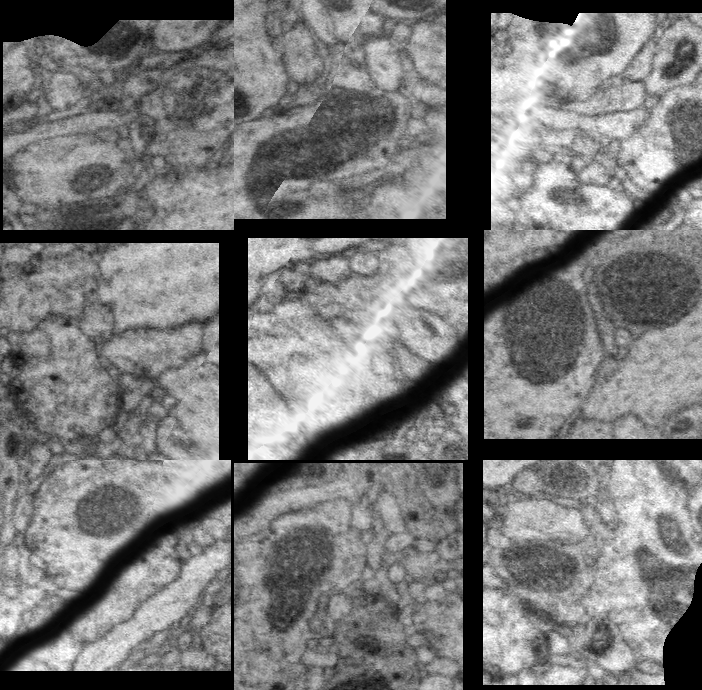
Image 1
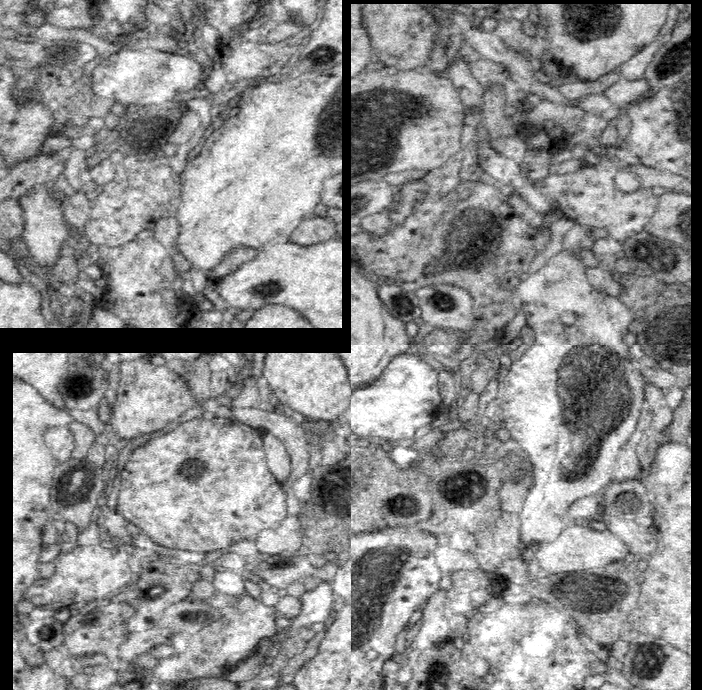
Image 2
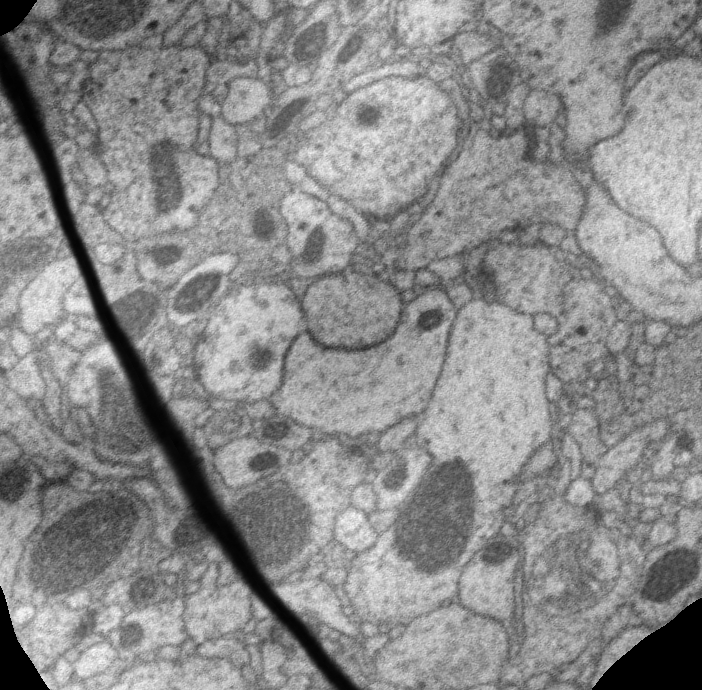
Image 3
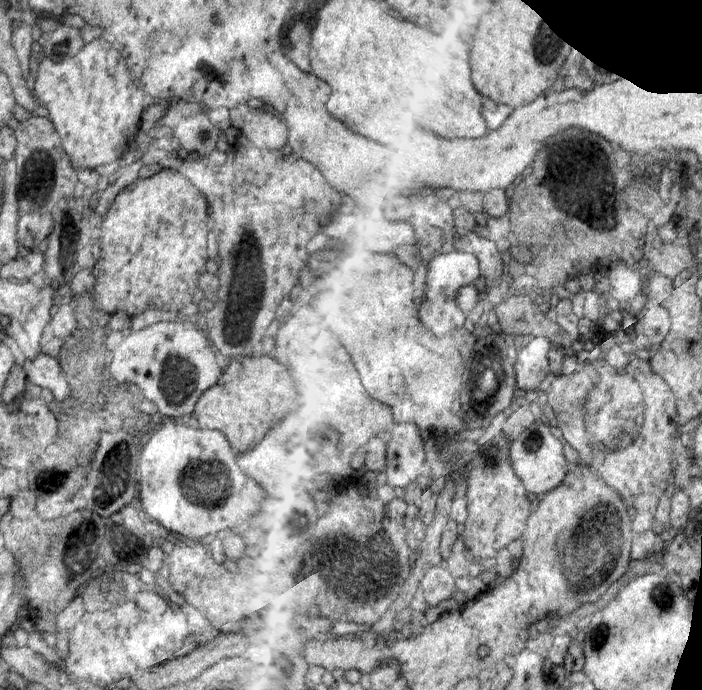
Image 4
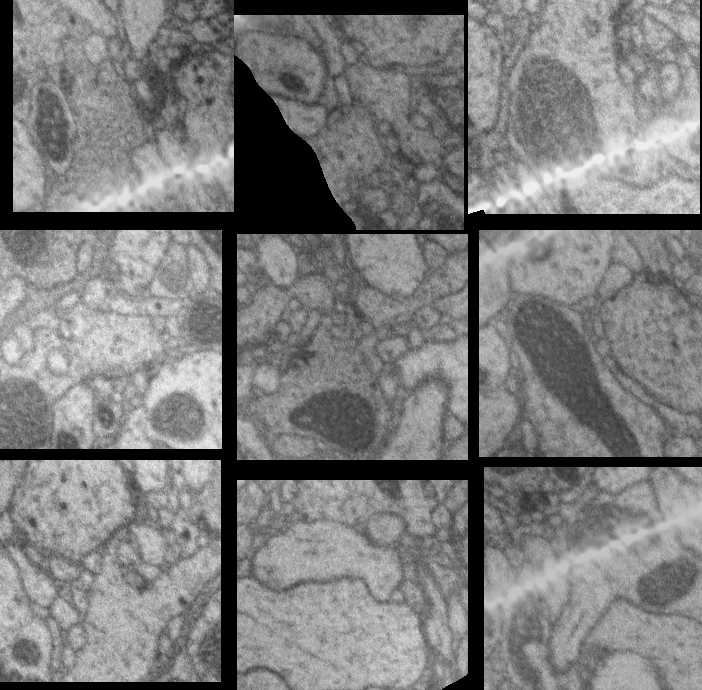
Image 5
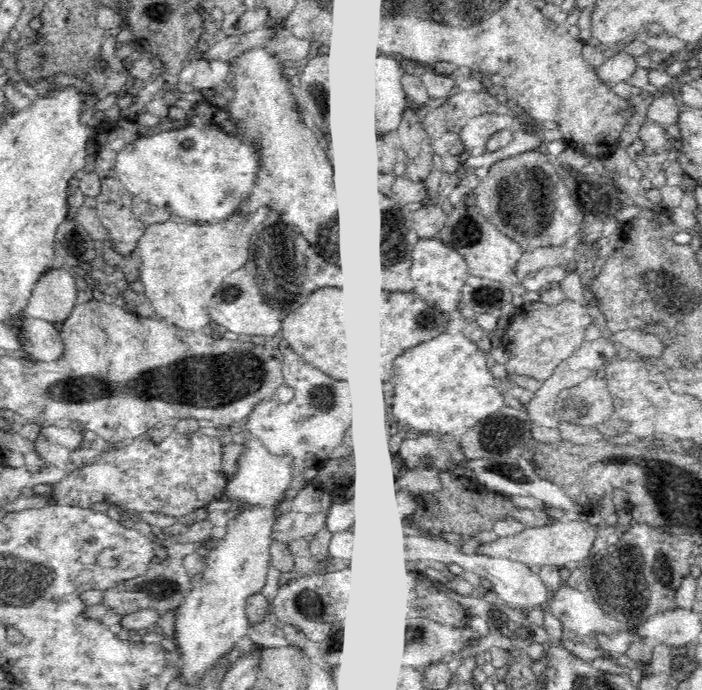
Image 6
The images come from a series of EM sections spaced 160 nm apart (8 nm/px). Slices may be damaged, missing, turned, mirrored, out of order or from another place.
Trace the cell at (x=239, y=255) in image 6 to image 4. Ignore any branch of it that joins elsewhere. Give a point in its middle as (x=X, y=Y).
(x=419, y=375)

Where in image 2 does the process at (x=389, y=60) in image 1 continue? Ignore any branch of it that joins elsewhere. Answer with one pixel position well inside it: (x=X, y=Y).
(x=458, y=70)

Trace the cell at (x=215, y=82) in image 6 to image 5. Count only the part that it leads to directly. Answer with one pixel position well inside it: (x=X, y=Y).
(x=278, y=259)

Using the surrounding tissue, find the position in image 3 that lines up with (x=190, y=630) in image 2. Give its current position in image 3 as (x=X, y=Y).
(x=325, y=24)

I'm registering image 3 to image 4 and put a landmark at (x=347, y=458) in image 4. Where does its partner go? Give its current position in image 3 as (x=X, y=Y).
(x=351, y=441)

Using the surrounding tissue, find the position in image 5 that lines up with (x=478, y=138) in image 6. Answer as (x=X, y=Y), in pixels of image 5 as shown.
(x=684, y=9)

